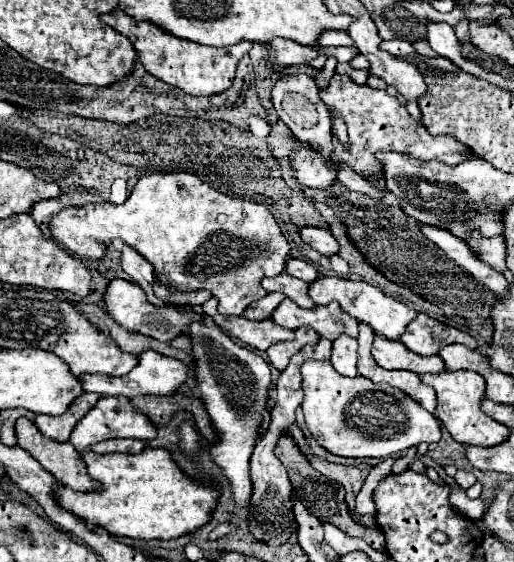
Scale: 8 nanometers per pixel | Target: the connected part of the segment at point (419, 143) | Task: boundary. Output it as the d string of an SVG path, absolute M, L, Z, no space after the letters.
M335 75L327 89L321 89L321 99L329 109L335 109L347 123L349 129L349 149L345 149L335 137L335 161L347 163L359 175L369 175L375 179L383 179L379 161L375 159L377 151L399 151L407 155L415 155L417 159L437 159L445 165L459 165L471 159L471 149L459 143L453 135L429 135L425 127L417 125L411 115L407 113L405 105L399 97L387 93L385 89L371 89L367 85L353 83L347 75Z

